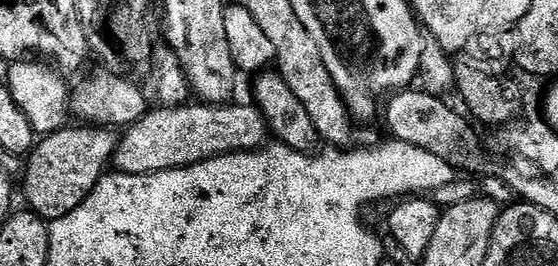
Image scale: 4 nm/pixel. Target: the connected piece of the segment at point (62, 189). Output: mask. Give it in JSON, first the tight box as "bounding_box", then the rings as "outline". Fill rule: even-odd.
{"bounding_box":[24,124,119,222],"outline":[[[70,124],[43,137],[24,166],[24,198],[27,207],[46,222],[62,219],[83,203],[102,177],[118,147],[119,135],[111,127]]]}

